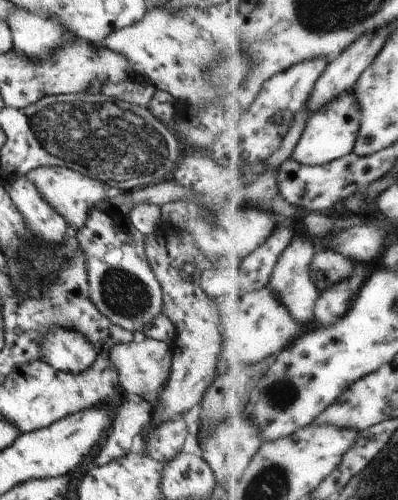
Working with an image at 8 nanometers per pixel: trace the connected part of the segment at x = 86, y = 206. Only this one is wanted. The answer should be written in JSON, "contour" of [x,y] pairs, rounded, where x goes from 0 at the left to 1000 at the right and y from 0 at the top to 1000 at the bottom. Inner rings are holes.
{"contour":[[[93,334],[73,342],[65,354],[75,366],[83,366],[93,388],[106,394],[133,422],[153,430],[153,436],[183,464],[198,460],[211,450],[221,424],[234,416],[254,412],[259,400],[294,392],[317,392],[324,386],[317,380],[266,374],[249,362],[211,354],[206,348],[183,344],[163,334]]]}

